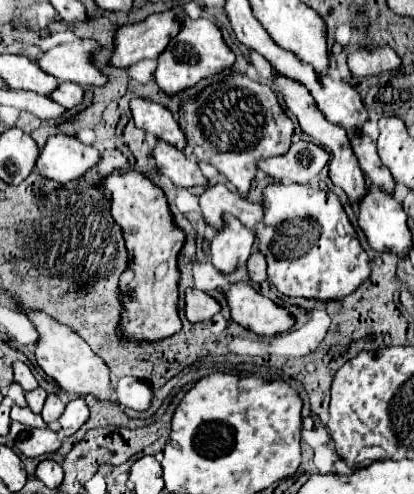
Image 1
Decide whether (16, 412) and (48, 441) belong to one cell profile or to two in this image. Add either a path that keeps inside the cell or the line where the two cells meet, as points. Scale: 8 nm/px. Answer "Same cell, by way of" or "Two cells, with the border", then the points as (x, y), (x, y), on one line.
Two cells, with the border (12, 421), (17, 421), (21, 424), (24, 424), (25, 426), (38, 428), (41, 430), (50, 428), (51, 426)

